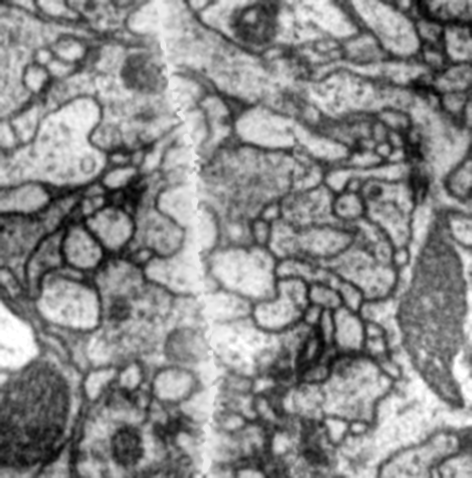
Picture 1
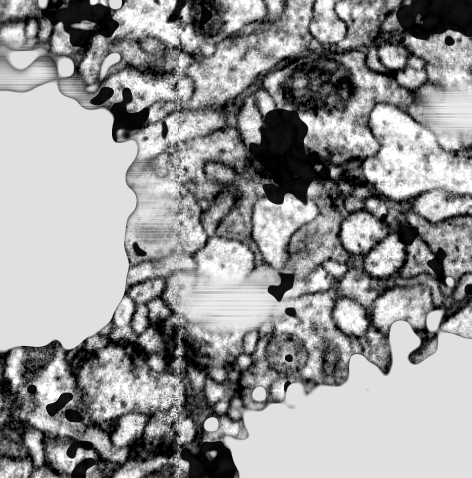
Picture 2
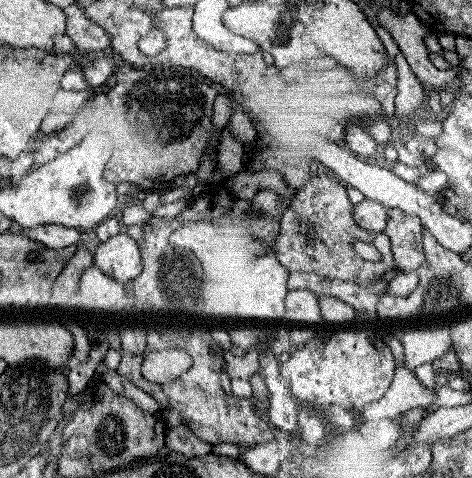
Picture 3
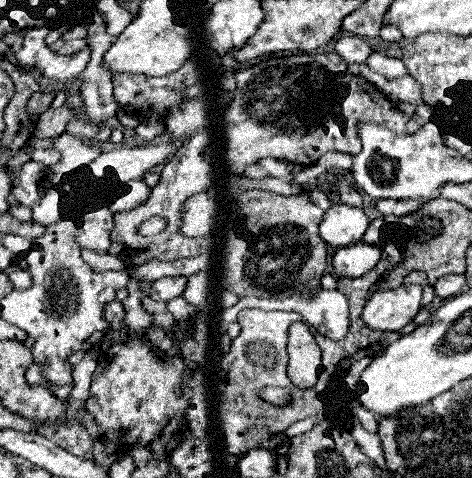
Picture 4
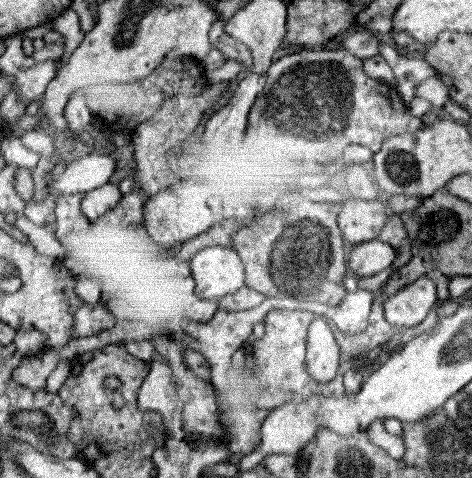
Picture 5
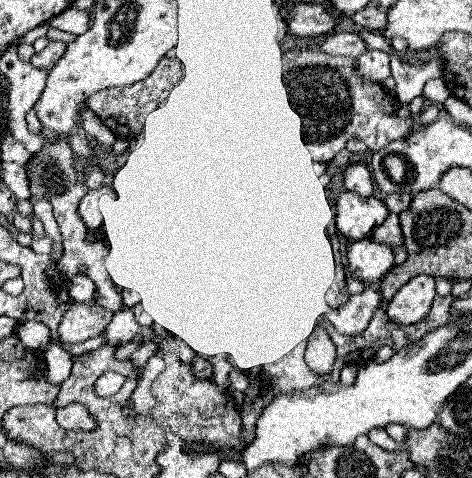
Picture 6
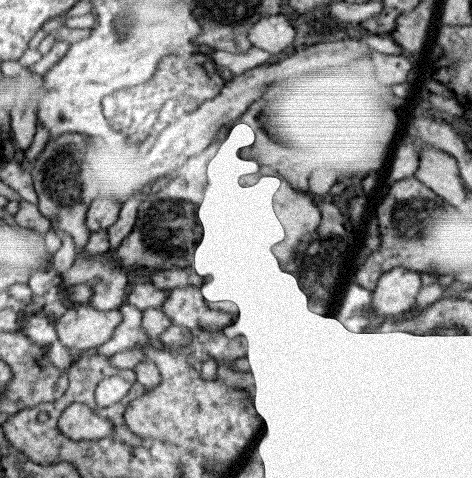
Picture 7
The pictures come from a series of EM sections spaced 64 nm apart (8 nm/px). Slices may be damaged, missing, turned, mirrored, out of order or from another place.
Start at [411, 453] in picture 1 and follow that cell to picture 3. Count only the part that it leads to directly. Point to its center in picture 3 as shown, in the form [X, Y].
[380, 436]

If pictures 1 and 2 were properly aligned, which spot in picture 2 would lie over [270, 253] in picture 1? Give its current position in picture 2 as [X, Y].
[202, 245]

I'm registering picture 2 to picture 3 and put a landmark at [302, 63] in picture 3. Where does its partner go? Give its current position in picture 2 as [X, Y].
[178, 53]

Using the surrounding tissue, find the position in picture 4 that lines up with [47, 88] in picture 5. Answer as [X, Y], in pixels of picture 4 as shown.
[69, 86]

